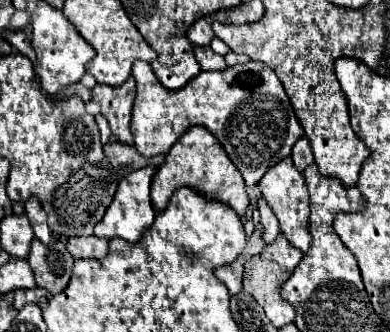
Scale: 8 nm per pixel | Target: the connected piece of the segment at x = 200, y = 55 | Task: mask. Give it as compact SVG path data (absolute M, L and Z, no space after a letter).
M196 46L194 54L196 54L196 60L202 66L202 70L224 70L226 68L224 58L220 54L214 54L212 48L208 48L208 46L204 46L204 48Z

